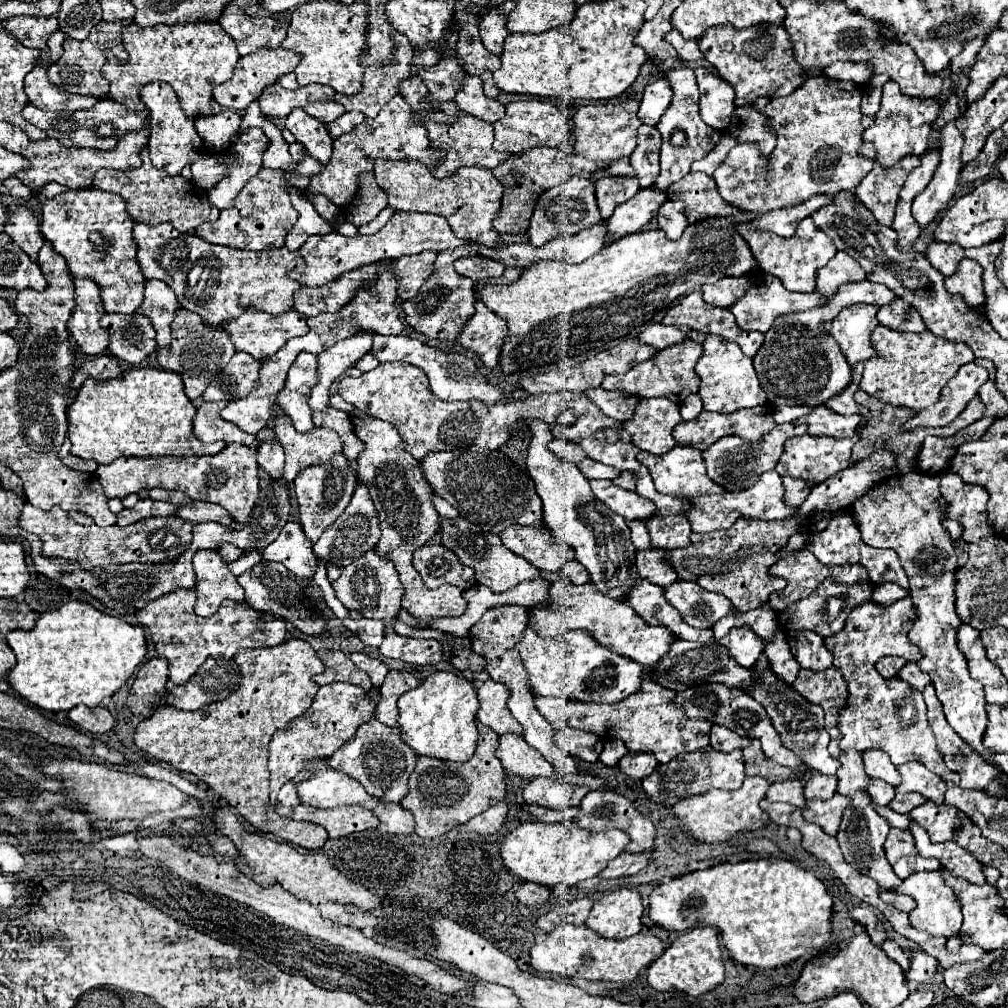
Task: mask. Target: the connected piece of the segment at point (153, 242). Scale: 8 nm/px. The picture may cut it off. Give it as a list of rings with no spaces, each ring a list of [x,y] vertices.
[[[134,223],[134,243],[136,243],[136,259],[140,263],[140,269],[146,279],[162,279],[178,297],[184,309],[198,313],[204,323],[220,323],[224,319],[232,319],[232,315],[242,315],[246,307],[256,307],[258,311],[267,313],[284,313],[294,309],[294,291],[300,287],[300,283],[292,281],[286,275],[286,269],[304,269],[302,257],[294,251],[288,251],[286,247],[280,249],[264,249],[264,251],[242,251],[242,249],[230,249],[224,245],[210,245],[202,241],[198,235],[182,235],[176,231],[170,223],[162,225],[146,225],[146,223]]]

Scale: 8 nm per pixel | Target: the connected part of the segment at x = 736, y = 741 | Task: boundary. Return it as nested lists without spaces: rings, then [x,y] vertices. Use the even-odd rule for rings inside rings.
[[[712,725],[710,729],[710,745],[718,747],[718,751],[734,751],[734,749],[742,749],[746,745],[750,745],[748,737],[740,737],[734,731],[722,727],[722,725]]]

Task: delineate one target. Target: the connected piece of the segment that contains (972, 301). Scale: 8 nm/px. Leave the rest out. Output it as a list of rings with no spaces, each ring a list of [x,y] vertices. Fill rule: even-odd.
[[[962,259],[958,263],[958,269],[954,275],[946,277],[946,289],[950,293],[964,295],[966,303],[970,307],[984,307],[986,293],[984,293],[984,279],[982,279],[982,267],[974,259]]]

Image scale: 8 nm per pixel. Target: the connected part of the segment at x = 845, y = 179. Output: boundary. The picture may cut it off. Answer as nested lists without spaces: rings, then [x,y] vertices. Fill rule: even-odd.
[[[826,75],[808,77],[788,97],[772,99],[762,109],[762,113],[770,117],[772,129],[776,131],[776,137],[778,137],[776,149],[772,151],[770,159],[766,159],[766,157],[760,157],[760,151],[754,145],[736,145],[714,171],[720,197],[738,209],[760,215],[770,209],[804,203],[812,195],[854,189],[864,179],[864,175],[868,175],[874,167],[874,159],[860,155],[860,147],[864,145],[862,141],[864,127],[860,123],[860,117],[862,117],[860,101],[862,101],[862,91],[858,91],[856,83],[830,79]]]

